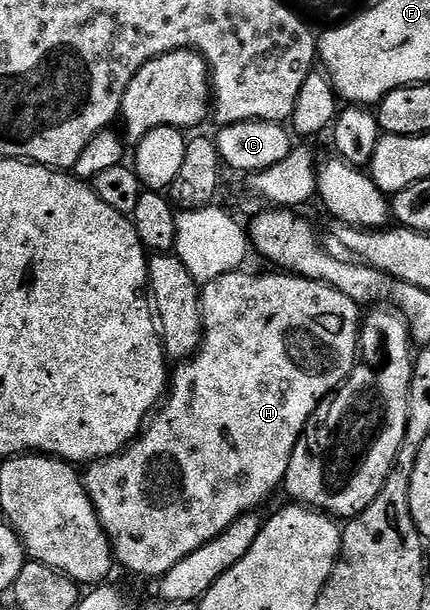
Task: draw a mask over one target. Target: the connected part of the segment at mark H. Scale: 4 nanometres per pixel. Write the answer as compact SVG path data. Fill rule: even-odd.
M271 270L275 272L269 272L265 276L254 276L253 273L245 271L221 274L219 278L202 285L203 345L191 359L182 361L176 367L179 368L176 372L174 369L170 373L165 399L158 411L148 419L143 431L116 456L92 463L83 476L83 485L87 487L87 493L97 510L101 526L111 540L111 550L116 561L139 576L162 578L169 570L173 570L173 566L177 566L177 562L181 562L181 558L193 554L193 550L201 550L205 542L213 542L213 538L229 530L229 526L233 526L237 518L241 518L246 512L262 509L262 504L278 488L280 491L281 485L286 481L289 458L312 416L320 411L321 405L335 389L346 382L357 363L361 308L353 302L353 298L341 294L341 290L333 286L322 284L319 280L310 280L282 270Z

